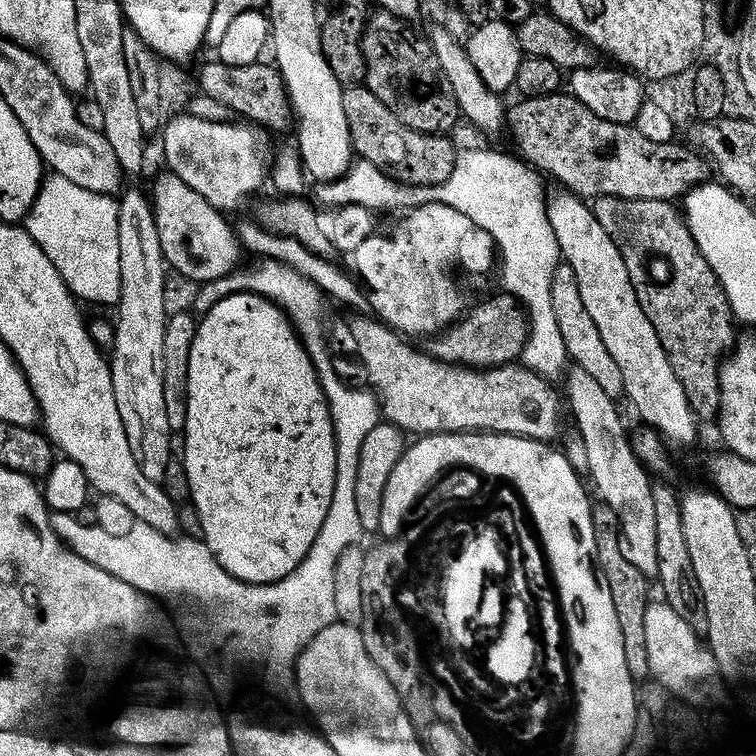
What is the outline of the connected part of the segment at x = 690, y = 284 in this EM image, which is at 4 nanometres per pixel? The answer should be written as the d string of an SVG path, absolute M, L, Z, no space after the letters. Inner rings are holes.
M598 196L591 201L590 207L594 218L602 222L602 230L610 234L610 242L614 242L622 254L626 262L626 274L630 274L630 282L638 298L638 306L642 306L642 314L650 318L650 326L654 326L654 334L658 334L658 342L662 342L662 350L666 350L666 358L670 358L670 366L678 382L682 382L682 390L693 413L701 421L711 416L713 419L720 410L718 369L722 353L733 339L734 317L724 287L698 250L688 223L666 200ZM650 258L668 262L670 275L666 282L649 277Z

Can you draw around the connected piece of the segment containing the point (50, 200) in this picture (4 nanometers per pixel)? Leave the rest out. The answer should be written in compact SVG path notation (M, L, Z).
M45 175L22 227L34 238L46 258L54 262L73 296L108 306L120 299L118 203L111 195L86 190L70 182L70 178Z

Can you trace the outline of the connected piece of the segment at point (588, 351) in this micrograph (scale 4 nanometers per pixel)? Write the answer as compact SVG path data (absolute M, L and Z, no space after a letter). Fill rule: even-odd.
M563 262L557 264L550 278L550 303L554 305L554 319L558 321L558 330L562 330L562 342L568 352L568 360L586 370L586 374L592 375L606 390L606 394L613 398L619 397L624 390L622 374L614 363L614 358L610 358L606 351L606 345L598 335L598 326L594 326L594 318L590 318L586 305L582 303L582 293L578 291L578 278L574 278L574 270Z

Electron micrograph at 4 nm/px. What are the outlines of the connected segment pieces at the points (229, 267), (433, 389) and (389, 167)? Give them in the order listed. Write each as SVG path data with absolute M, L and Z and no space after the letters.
M171 170L157 178L150 188L152 213L158 226L158 242L162 242L165 265L171 271L196 281L198 285L222 278L234 271L241 263L242 247L236 229L221 209L214 207L198 190L186 186L178 174Z
M353 315L348 324L352 344L368 371L367 383L374 389L383 419L395 424L405 434L435 434L437 432L501 432L504 436L528 436L528 376L523 363L501 364L496 368L466 368L462 364L447 364L429 356L427 351L411 348L401 333L388 327L375 315Z
M348 86L343 89L342 105L343 113L346 114L349 126L349 138L352 143L353 153L363 161L364 164L373 164L375 168L383 168L401 184L414 184L417 186L435 186L450 176L454 170L456 161L457 145L454 146L444 134L435 132L419 132L410 126L403 124L399 118L391 112L382 102L378 102L375 94L366 86Z

